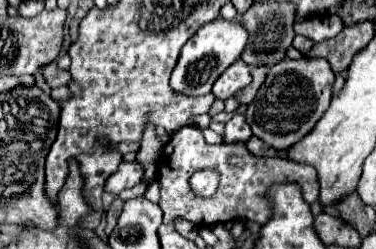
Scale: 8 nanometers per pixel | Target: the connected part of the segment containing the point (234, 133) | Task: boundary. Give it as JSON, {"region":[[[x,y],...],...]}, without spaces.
{"region":[[[235,114],[235,116],[225,124],[223,144],[235,144],[235,142],[247,144],[251,136],[253,136],[253,134],[251,134],[251,128],[247,126],[247,120],[243,118],[243,114]]]}

